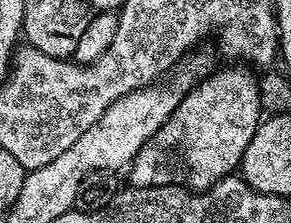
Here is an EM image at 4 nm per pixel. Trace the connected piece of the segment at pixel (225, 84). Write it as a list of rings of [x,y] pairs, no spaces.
[[[230,65],[223,71],[215,70],[206,76],[197,87],[189,91],[176,105],[172,117],[136,153],[134,162],[128,168],[132,187],[188,187],[192,191],[206,191],[223,179],[239,170],[244,149],[256,133],[259,123],[264,118],[264,106],[259,91],[259,80],[253,70],[242,65]]]

